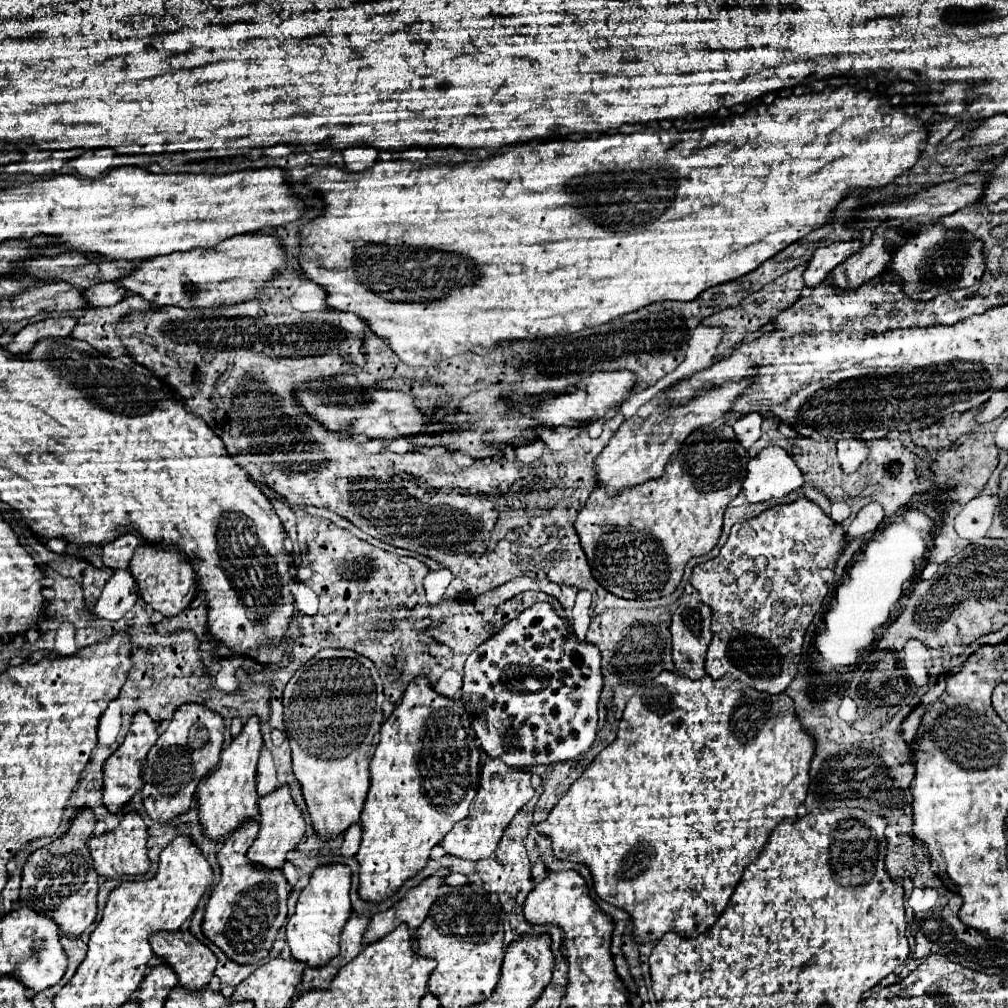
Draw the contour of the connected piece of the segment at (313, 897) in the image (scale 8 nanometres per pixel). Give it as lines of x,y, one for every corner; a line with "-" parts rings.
329,865
319,867
309,885
301,891
297,909
287,923
287,943
295,961
305,963
307,967
327,965
339,953
339,937
345,921
351,917
351,869
347,865

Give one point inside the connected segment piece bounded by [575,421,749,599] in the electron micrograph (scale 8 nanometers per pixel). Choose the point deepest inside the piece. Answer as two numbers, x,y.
637,544

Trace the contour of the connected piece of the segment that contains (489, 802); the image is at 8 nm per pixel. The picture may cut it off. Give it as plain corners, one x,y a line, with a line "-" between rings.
489,759
481,771
481,783
477,795
471,803
469,817
459,821
453,831
449,831
443,839
445,855
453,855
467,861
479,861
493,853
497,847
505,827
517,815
517,811
533,797
535,789
531,787
531,773
507,767
501,759

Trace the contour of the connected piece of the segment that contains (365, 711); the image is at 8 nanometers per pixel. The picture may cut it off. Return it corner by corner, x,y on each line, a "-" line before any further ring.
313,697
313,701
283,701
285,727
293,751
293,773
301,785
303,799
311,817
311,825
321,839
335,839
351,825
359,823
359,815
369,789
369,763
379,743
379,731
383,725
381,697
341,697
341,701
329,701
329,697

